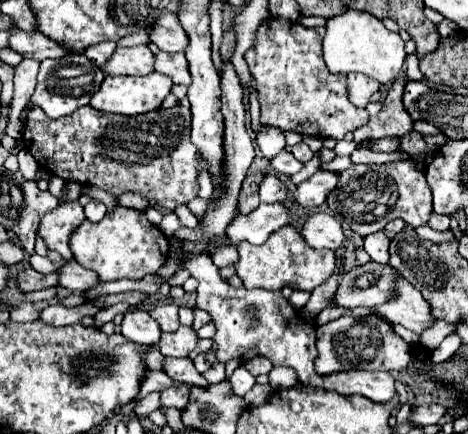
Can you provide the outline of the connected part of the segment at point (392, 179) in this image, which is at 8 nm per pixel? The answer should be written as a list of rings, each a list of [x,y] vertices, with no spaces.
[[[404,160],[404,162],[374,164],[374,166],[352,164],[348,170],[342,172],[342,178],[340,178],[336,190],[332,190],[332,194],[328,196],[328,208],[332,210],[332,214],[336,218],[346,222],[356,234],[360,234],[364,238],[372,232],[384,230],[384,226],[394,218],[402,218],[412,228],[428,224],[428,220],[432,216],[432,192],[430,192],[430,186],[428,186],[426,178],[424,178],[424,166],[420,166],[420,162]]]

